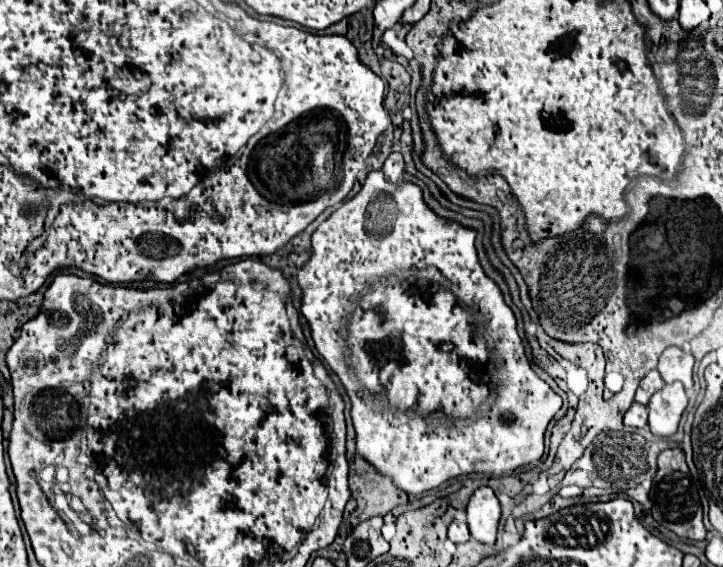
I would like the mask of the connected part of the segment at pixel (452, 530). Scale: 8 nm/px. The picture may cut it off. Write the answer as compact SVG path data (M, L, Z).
M454 519L452 521L452 525L448 527L448 539L452 541L452 543L466 543L468 539L470 539L470 531L468 531L468 525L466 525L466 521L458 521L458 519Z

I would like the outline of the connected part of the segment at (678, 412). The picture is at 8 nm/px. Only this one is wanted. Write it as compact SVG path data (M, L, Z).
M682 383L664 385L660 391L652 395L648 403L650 431L664 439L672 437L678 429L678 423L686 405L688 405L688 397Z

